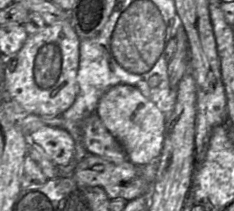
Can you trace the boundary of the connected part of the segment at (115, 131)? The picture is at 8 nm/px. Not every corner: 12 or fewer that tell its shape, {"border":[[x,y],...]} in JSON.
{"border":[[131,85],[97,114],[141,167],[160,156],[165,115]]}

